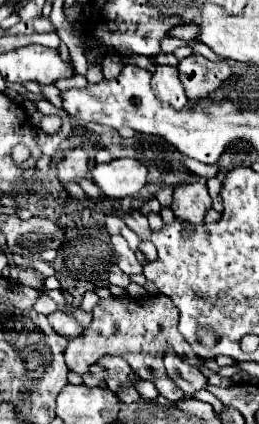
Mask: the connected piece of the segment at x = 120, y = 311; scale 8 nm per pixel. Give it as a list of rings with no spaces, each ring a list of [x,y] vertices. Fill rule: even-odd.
[[[151,295],[147,299],[119,299],[119,297],[101,299],[99,305],[93,309],[93,323],[89,325],[89,329],[85,329],[85,335],[69,341],[63,353],[65,363],[69,371],[83,375],[89,369],[89,365],[93,365],[99,357],[121,355],[129,361],[133,371],[141,379],[151,381],[163,397],[171,401],[179,401],[185,395],[165,373],[165,367],[163,367],[165,349],[171,347],[179,357],[183,357],[185,353],[191,353],[191,365],[199,367],[199,363],[191,345],[185,341],[185,337],[181,337],[177,329],[177,321],[179,321],[177,307],[165,295],[159,295],[159,297]]]

